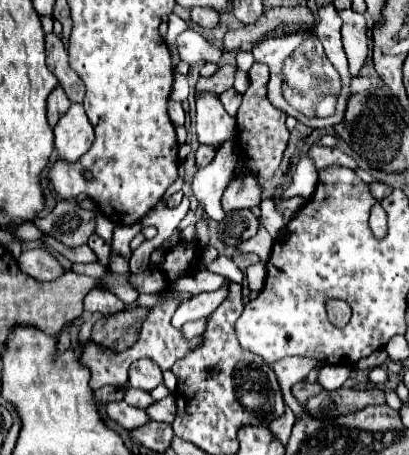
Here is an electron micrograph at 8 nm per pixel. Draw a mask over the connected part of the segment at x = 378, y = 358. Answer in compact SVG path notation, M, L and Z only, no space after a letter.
M379 349L379 351L375 351L371 357L359 359L359 363L355 363L355 367L357 367L357 369L373 369L373 367L383 365L385 361L387 361L387 351L385 351L385 349Z

